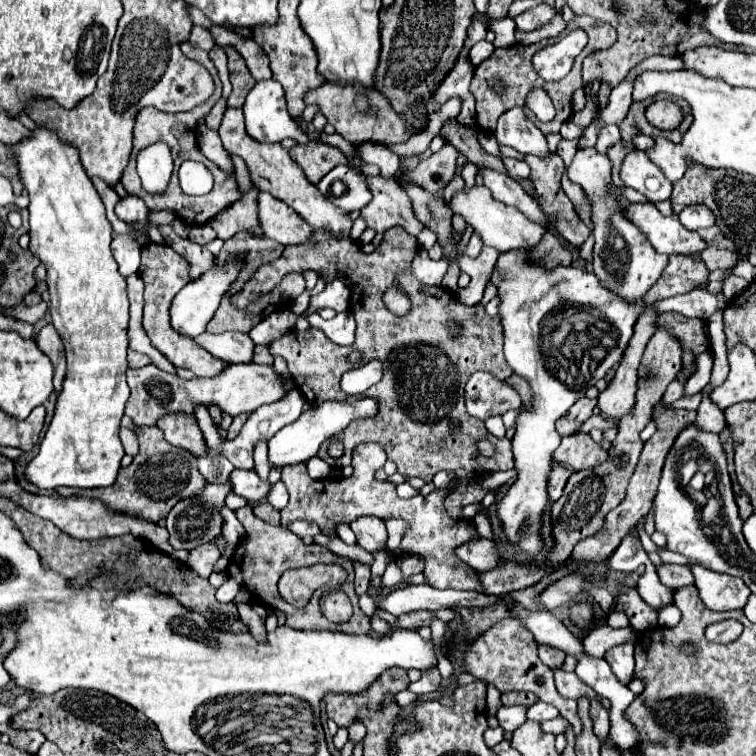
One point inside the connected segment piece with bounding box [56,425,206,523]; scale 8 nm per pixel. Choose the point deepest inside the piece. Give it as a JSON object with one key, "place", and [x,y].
{"place":[160,475]}

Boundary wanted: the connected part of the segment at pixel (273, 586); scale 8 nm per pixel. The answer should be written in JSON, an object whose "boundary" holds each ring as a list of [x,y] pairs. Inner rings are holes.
{"boundary":[[[250,505],[238,509],[238,511],[236,511],[236,517],[238,517],[238,521],[244,525],[244,529],[246,529],[246,537],[240,541],[240,545],[238,545],[238,549],[236,549],[234,557],[232,557],[232,561],[230,561],[230,565],[228,565],[228,575],[230,575],[232,579],[236,579],[244,589],[248,589],[254,597],[258,597],[258,603],[262,603],[262,605],[270,605],[272,609],[278,609],[278,611],[284,611],[284,613],[286,613],[286,625],[290,625],[290,627],[294,627],[294,629],[332,629],[334,623],[330,623],[330,621],[334,621],[336,617],[350,617],[350,607],[352,607],[352,603],[354,603],[354,607],[356,607],[356,599],[358,599],[358,597],[354,595],[354,583],[352,583],[354,567],[352,567],[352,561],[350,561],[348,557],[340,557],[340,555],[332,553],[330,549],[326,549],[326,547],[322,547],[322,545],[318,545],[318,543],[310,543],[310,545],[302,543],[300,537],[294,535],[292,531],[288,531],[286,527],[280,527],[280,525],[274,527],[274,525],[270,525],[270,523],[258,519],[258,517],[252,513],[252,507],[250,507]],[[316,563],[336,563],[336,565],[342,565],[342,567],[346,569],[346,573],[348,573],[348,581],[346,581],[346,583],[348,583],[348,591],[346,591],[346,593],[348,593],[350,599],[348,599],[346,593],[342,593],[342,591],[330,591],[330,593],[326,593],[326,595],[322,597],[322,601],[320,601],[320,605],[322,605],[322,613],[324,613],[330,621],[320,613],[318,603],[310,603],[308,607],[296,609],[296,607],[292,607],[290,603],[286,603],[286,601],[280,597],[280,593],[278,593],[278,579],[280,579],[280,575],[282,575],[284,571],[288,571],[288,569],[296,569],[296,567],[316,565]]]}

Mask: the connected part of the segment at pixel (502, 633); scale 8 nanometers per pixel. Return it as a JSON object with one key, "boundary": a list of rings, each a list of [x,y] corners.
{"boundary":[[[502,619],[494,627],[490,627],[482,637],[474,641],[474,645],[464,655],[466,669],[470,675],[484,679],[492,685],[496,685],[502,693],[504,691],[530,691],[540,701],[552,703],[560,715],[572,725],[574,733],[582,733],[582,721],[578,717],[578,703],[568,701],[558,695],[554,689],[554,673],[540,661],[538,657],[538,643],[534,641],[534,635],[516,619]]]}

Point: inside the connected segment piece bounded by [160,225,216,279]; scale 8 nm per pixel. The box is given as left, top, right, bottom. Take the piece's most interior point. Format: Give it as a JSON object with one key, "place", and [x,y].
{"place":[200,259]}

